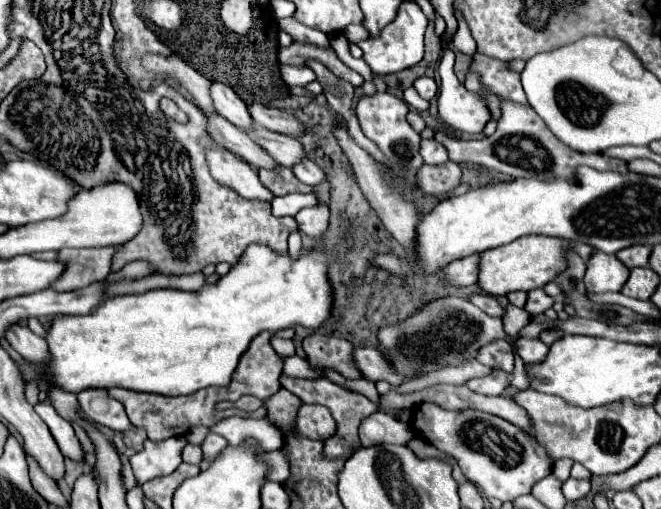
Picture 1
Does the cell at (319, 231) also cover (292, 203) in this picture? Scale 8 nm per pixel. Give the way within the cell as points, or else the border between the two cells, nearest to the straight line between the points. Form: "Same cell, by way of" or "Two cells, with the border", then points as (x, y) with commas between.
Two cells, with the border (295, 217), (296, 214), (300, 212), (302, 208), (317, 206), (321, 203)

